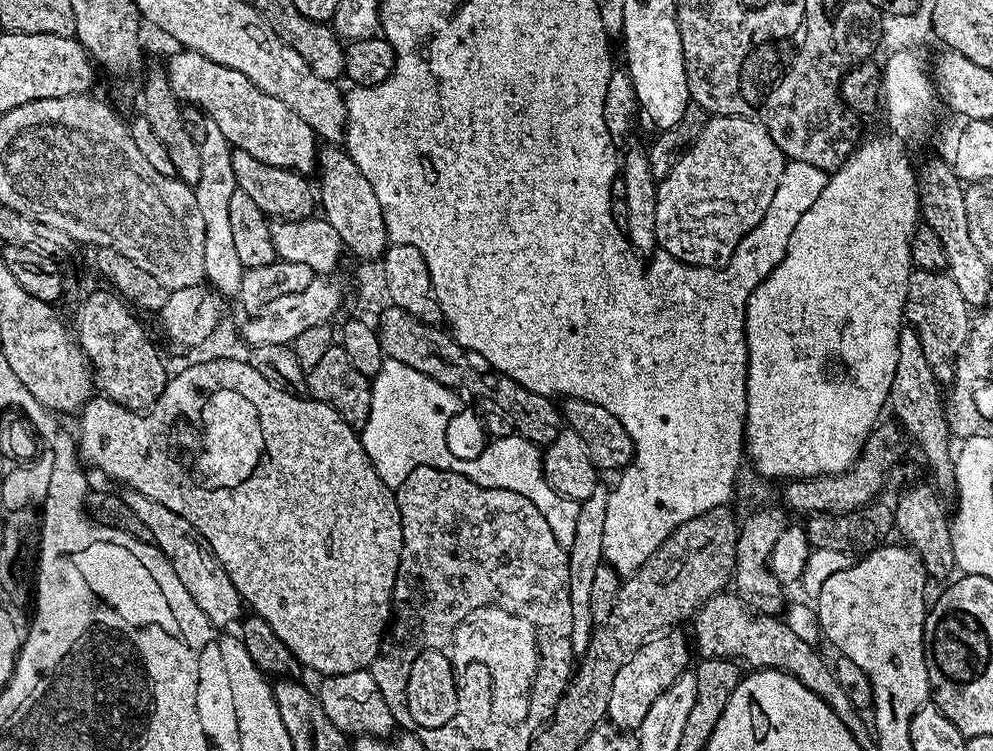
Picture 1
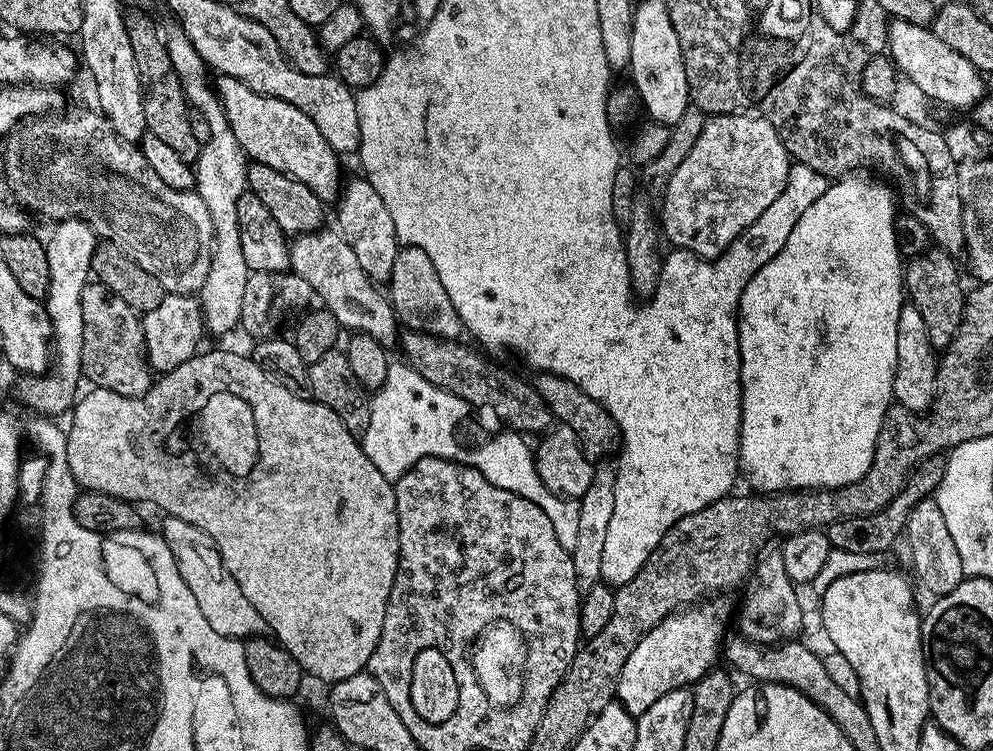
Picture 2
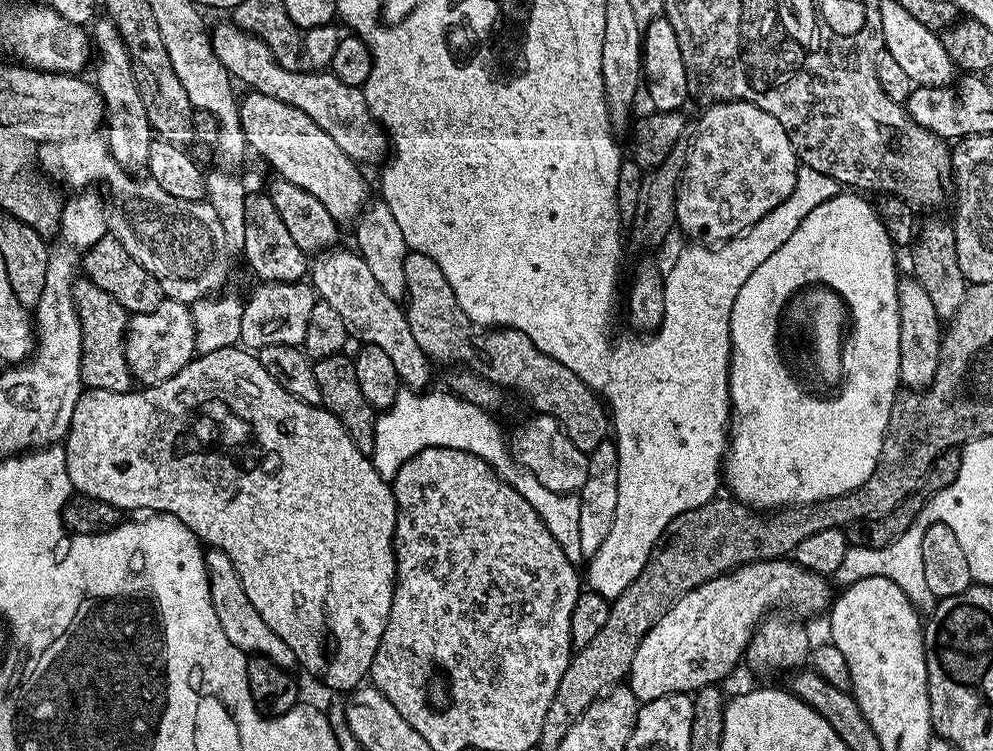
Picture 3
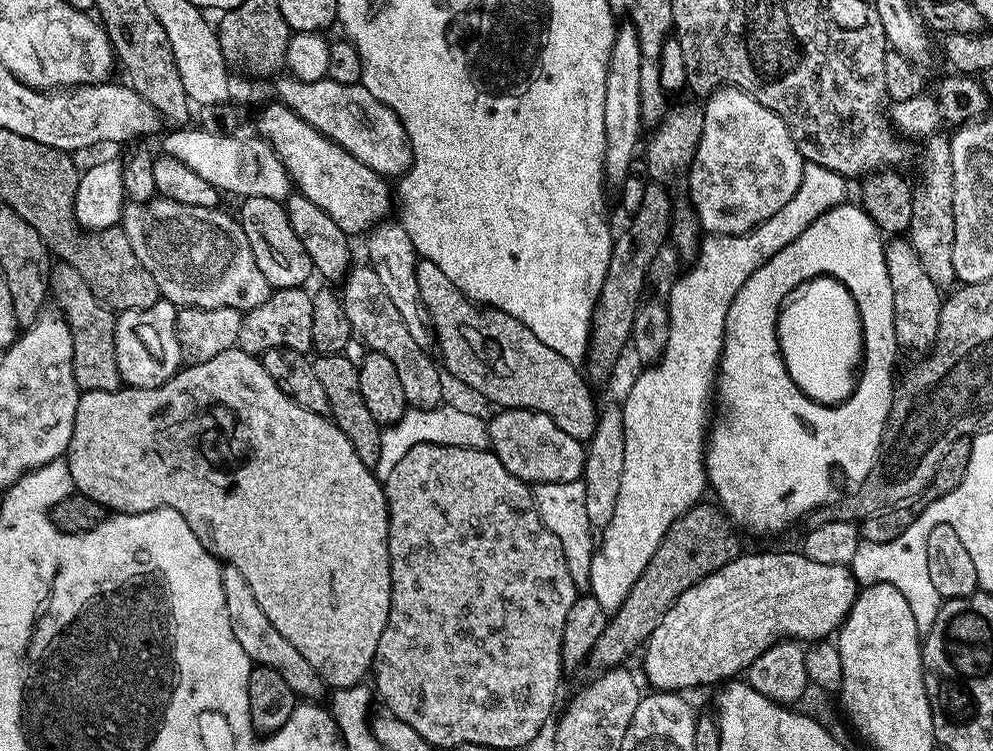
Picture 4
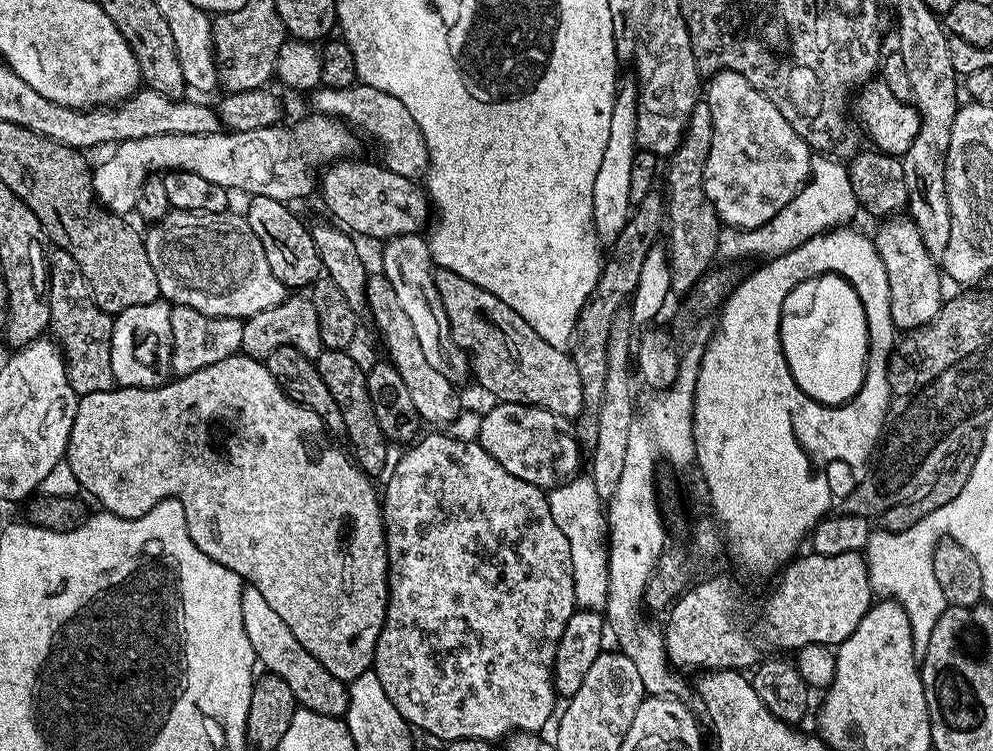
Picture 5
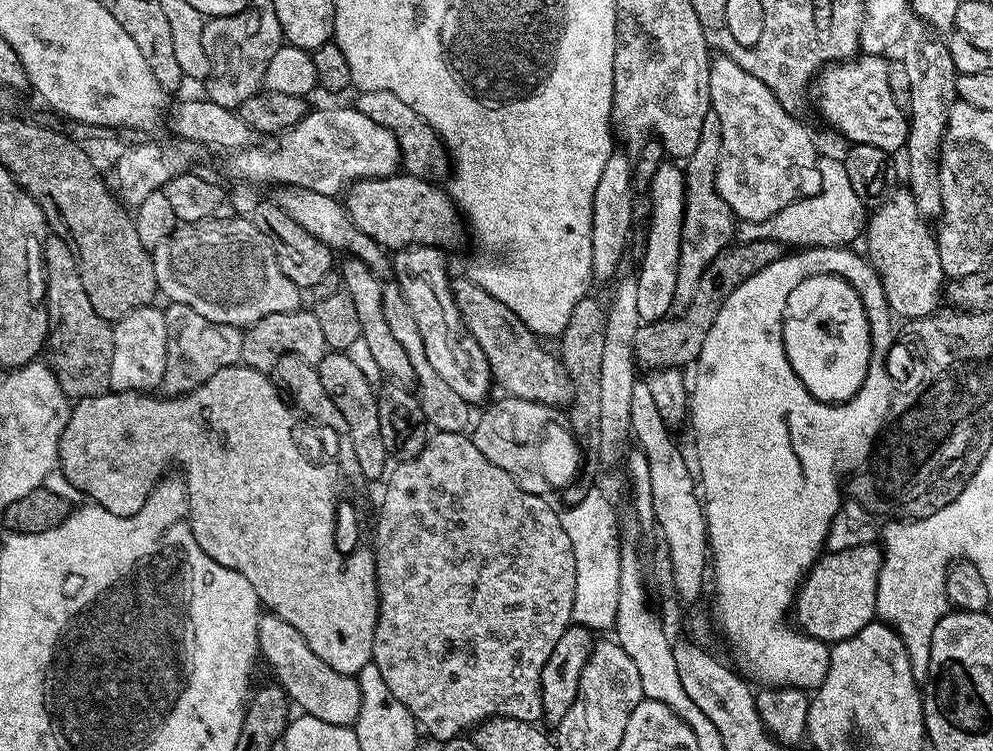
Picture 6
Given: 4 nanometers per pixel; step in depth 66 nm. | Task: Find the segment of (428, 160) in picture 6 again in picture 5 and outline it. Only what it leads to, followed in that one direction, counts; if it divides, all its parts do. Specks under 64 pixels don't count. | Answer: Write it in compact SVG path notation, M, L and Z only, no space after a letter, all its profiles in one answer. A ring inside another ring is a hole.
M359 82L345 88L325 88L323 86L311 93L310 99L317 113L321 116L332 116L335 120L343 120L349 128L361 137L373 140L380 147L379 159L385 168L394 170L394 174L402 174L402 178L419 181L428 171L428 147L414 122L414 118L390 94L378 90L369 84Z

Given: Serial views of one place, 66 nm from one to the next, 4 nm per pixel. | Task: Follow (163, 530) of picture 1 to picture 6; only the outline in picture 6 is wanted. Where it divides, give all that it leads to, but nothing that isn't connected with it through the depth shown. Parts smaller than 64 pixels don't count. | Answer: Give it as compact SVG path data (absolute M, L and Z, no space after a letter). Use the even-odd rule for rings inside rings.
M271 614L261 615L256 646L262 660L272 667L272 672L276 675L273 676L275 683L283 688L295 707L297 704L301 708L299 711L303 715L322 718L322 722L331 724L352 726L356 723L359 704L362 702L357 677L338 674L338 670L326 666L326 662L322 662L322 658L310 650L306 638L302 638L302 634L298 634L290 622L279 620Z

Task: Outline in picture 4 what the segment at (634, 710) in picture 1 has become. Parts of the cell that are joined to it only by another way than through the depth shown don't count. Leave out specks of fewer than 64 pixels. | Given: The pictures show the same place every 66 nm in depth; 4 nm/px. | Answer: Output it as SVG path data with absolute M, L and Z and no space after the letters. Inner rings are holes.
M796 550L796 552L747 552L745 551L743 554L735 556L733 560L726 562L726 566L714 570L714 574L702 578L694 586L690 586L690 590L684 591L672 604L670 610L663 615L662 621L655 627L655 630L648 636L648 641L643 649L643 652L645 651L644 672L653 689L657 691L687 692L686 690L690 688L704 688L707 684L723 685L725 682L739 677L736 676L739 672L740 675L747 673L750 662L754 662L754 658L758 658L758 654L762 654L777 640L785 639L797 642L820 640L823 636L830 635L829 637L831 637L843 624L844 619L848 616L848 611L850 611L852 604L856 600L858 591L858 585L852 576L852 569L849 565L825 566L822 562L807 560L803 551L800 550Z

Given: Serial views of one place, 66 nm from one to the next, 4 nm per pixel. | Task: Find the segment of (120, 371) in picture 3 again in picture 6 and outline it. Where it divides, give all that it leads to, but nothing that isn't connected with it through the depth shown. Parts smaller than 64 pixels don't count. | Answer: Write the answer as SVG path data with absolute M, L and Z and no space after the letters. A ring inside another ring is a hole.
M47 245L44 251L44 300L48 304L48 324L56 324L54 338L58 370L52 370L52 373L58 378L58 386L62 386L69 401L75 402L101 396L110 390L110 362L114 358L113 325L100 317L94 306L90 306L74 254L70 254L66 247L54 246Z

